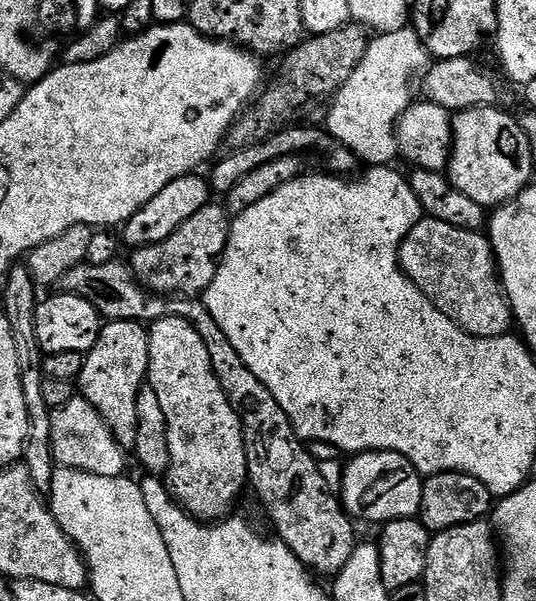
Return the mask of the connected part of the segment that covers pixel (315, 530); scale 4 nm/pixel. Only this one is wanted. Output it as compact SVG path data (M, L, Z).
M114 261L107 265L91 265L90 263L80 263L67 277L63 277L59 287L62 292L83 297L83 301L91 301L95 309L100 313L102 320L114 323L115 321L135 321L152 325L158 323L160 319L167 317L179 317L185 319L203 337L203 345L207 345L207 353L211 353L211 361L215 373L219 377L219 385L223 385L223 393L231 401L235 413L239 413L239 421L243 425L243 441L247 449L247 473L249 474L248 486L253 487L255 494L261 498L261 503L265 506L265 511L273 521L276 529L276 536L282 543L287 545L304 566L316 574L329 575L335 577L347 565L351 559L354 549L358 544L358 537L355 537L356 524L354 520L345 513L344 504L340 498L335 497L329 483L325 480L322 464L312 459L310 448L298 437L293 428L293 423L283 413L279 401L271 397L271 389L247 369L243 357L235 353L235 348L231 346L230 339L223 333L223 328L215 322L215 317L205 307L204 302L197 297L166 297L157 295L149 291L142 283L133 276L133 268L128 262Z

